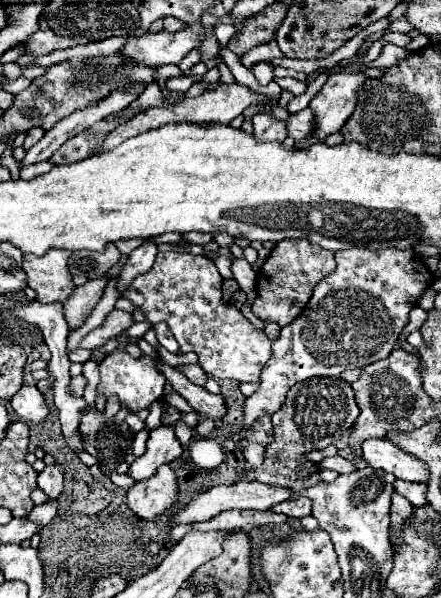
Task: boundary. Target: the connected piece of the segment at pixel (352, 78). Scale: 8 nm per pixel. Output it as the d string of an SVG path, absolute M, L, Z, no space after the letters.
M363 69L355 71L341 71L341 73L331 73L327 83L321 87L321 91L311 99L309 107L313 109L313 133L295 143L295 149L307 149L331 133L337 133L349 115L353 113L355 103L355 93L357 89L363 87L365 75L361 73Z

